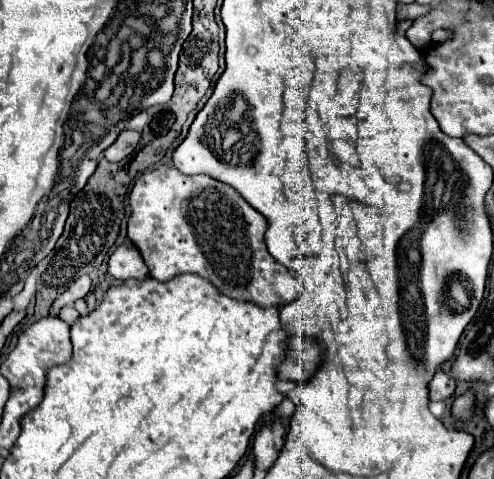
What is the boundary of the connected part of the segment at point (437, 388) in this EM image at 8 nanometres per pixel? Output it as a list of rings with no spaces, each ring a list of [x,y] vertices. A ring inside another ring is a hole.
[[[437,372],[433,376],[433,380],[429,382],[429,400],[431,402],[437,402],[437,400],[447,400],[453,396],[455,392],[455,378],[449,376],[447,372]]]

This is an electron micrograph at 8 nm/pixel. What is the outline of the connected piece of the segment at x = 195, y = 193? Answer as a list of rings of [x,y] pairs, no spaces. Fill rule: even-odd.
[[[167,166],[163,170],[149,170],[139,176],[131,190],[129,202],[133,212],[129,218],[127,236],[141,252],[145,264],[149,266],[149,274],[157,280],[171,280],[181,272],[193,272],[211,280],[213,286],[223,294],[259,306],[283,306],[299,296],[301,282],[295,278],[295,272],[283,268],[283,264],[279,264],[265,248],[265,216],[251,208],[245,198],[229,184],[223,184],[207,174],[187,176],[173,166]]]

